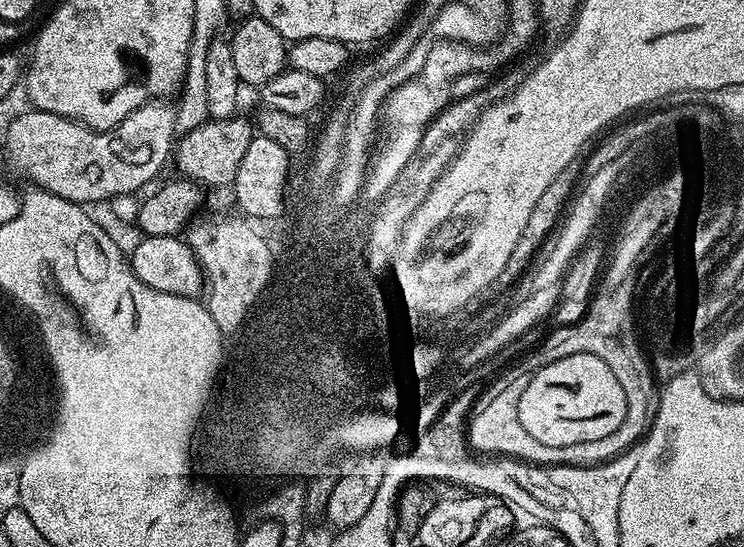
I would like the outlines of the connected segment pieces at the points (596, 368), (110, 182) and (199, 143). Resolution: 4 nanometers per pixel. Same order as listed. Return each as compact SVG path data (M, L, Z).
M583 352L558 358L529 376L532 377L528 385L518 392L515 419L530 438L538 438L538 442L546 442L546 446L582 446L594 442L594 438L606 438L606 434L614 434L614 430L622 426L622 418L626 418L626 394L622 394L622 385L614 378L610 366L606 366L602 358L594 358L594 354Z
M149 102L143 104L138 110L134 110L129 116L127 116L122 123L118 126L108 129L107 132L98 132L94 128L88 128L84 124L80 124L76 120L71 120L65 116L59 116L58 114L50 114L49 112L42 112L39 110L29 110L18 118L14 118L12 122L6 127L6 131L3 133L4 136L4 148L8 151L8 160L17 168L20 172L25 172L26 175L32 179L31 183L37 188L44 188L50 194L58 194L58 198L66 198L70 202L81 206L89 206L88 204L96 204L99 200L103 202L111 201L115 196L120 195L133 195L139 193L139 188L144 188L152 179L155 178L156 174L161 170L164 162L169 161L174 141L177 139L178 131L176 129L176 119L178 112L171 108L170 105L164 104L168 102Z
M239 118L209 119L209 124L197 123L179 137L174 150L174 162L180 167L179 175L196 181L201 186L208 184L231 185L236 179L236 171L254 138L254 128Z

